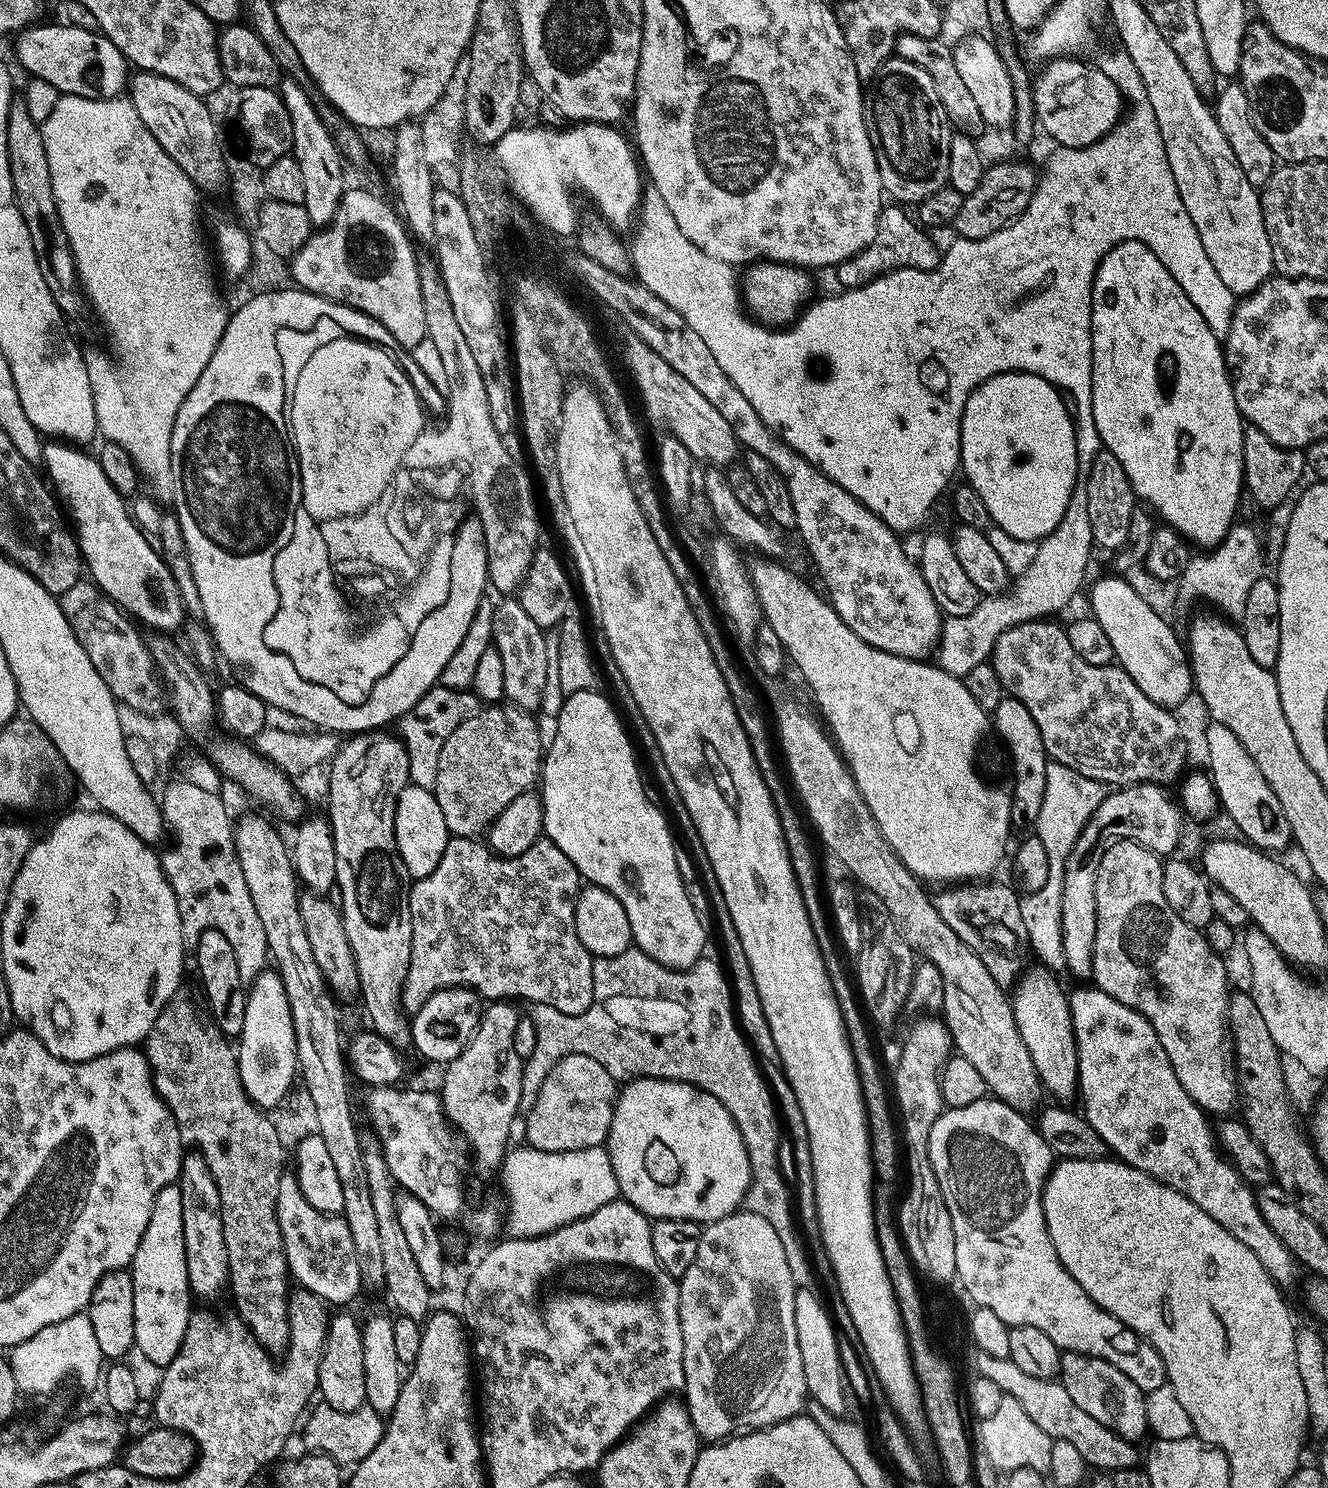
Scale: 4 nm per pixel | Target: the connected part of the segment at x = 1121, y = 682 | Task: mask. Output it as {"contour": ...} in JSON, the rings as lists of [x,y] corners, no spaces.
{"contour":[[[1033,622],[1006,630],[1006,634],[998,638],[990,663],[1004,683],[1005,693],[1034,714],[1034,722],[1038,722],[1038,730],[1042,730],[1049,761],[1059,767],[1079,772],[1105,786],[1116,784],[1112,786],[1117,789],[1131,788],[1134,784],[1172,786],[1176,779],[1179,781],[1185,775],[1188,740],[1184,737],[1183,726],[1172,717],[1175,715],[1150,702],[1123,668],[1090,666],[1090,662],[1078,658],[1074,646],[1070,646],[1067,631],[1059,628],[1056,622]]]}

